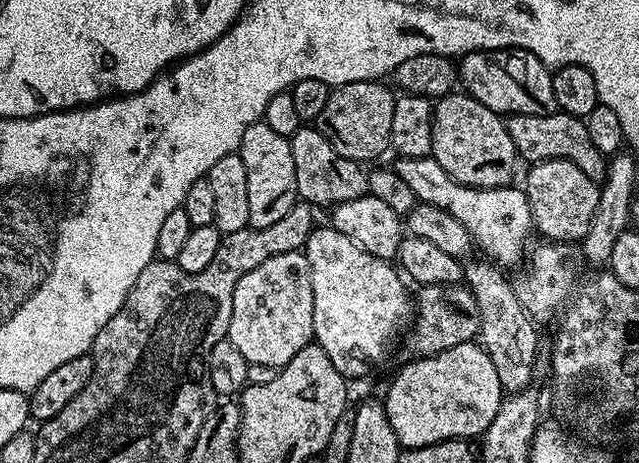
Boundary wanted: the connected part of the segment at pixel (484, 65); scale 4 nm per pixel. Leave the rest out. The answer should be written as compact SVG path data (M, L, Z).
M495 48L492 52L468 52L457 65L466 95L499 114L552 114L558 111L552 90L552 72L536 54L519 48Z

